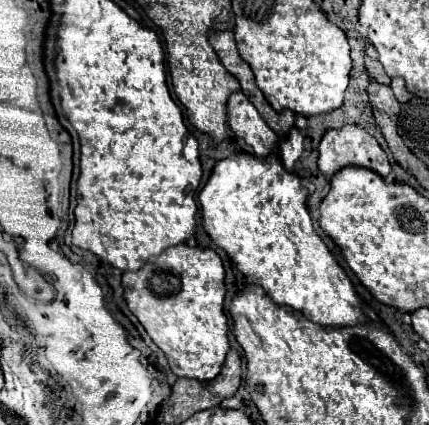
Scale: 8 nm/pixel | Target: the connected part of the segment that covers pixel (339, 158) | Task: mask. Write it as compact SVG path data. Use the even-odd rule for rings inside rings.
M343 126L339 130L329 130L325 132L321 144L319 144L319 172L331 180L335 172L347 168L347 166L359 166L359 168L369 168L373 172L377 172L381 178L387 178L389 172L391 172L391 166L389 166L389 160L387 160L387 154L385 150L379 146L379 142L369 136L363 128L355 128L355 126Z

